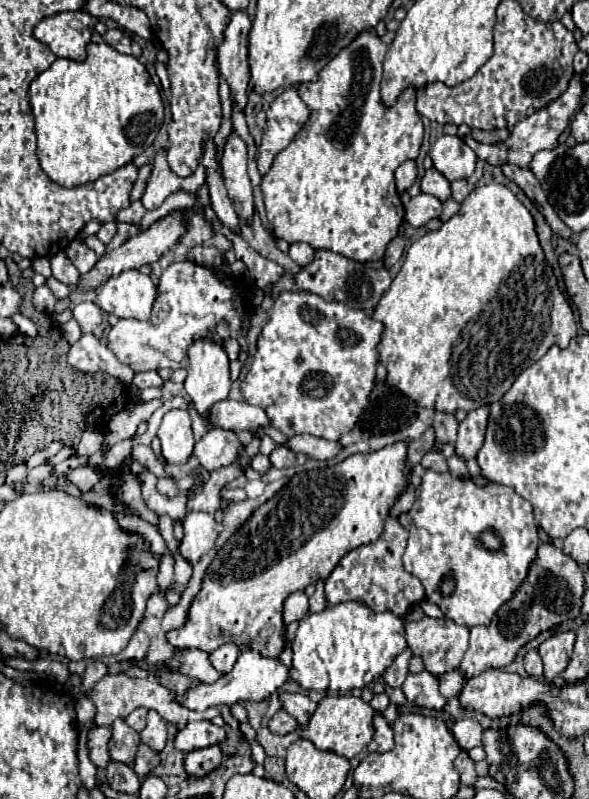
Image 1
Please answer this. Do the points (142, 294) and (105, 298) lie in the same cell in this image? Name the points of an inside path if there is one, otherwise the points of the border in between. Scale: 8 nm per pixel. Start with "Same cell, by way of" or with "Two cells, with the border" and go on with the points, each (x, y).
Same cell, by way of (131, 291), (120, 293)

